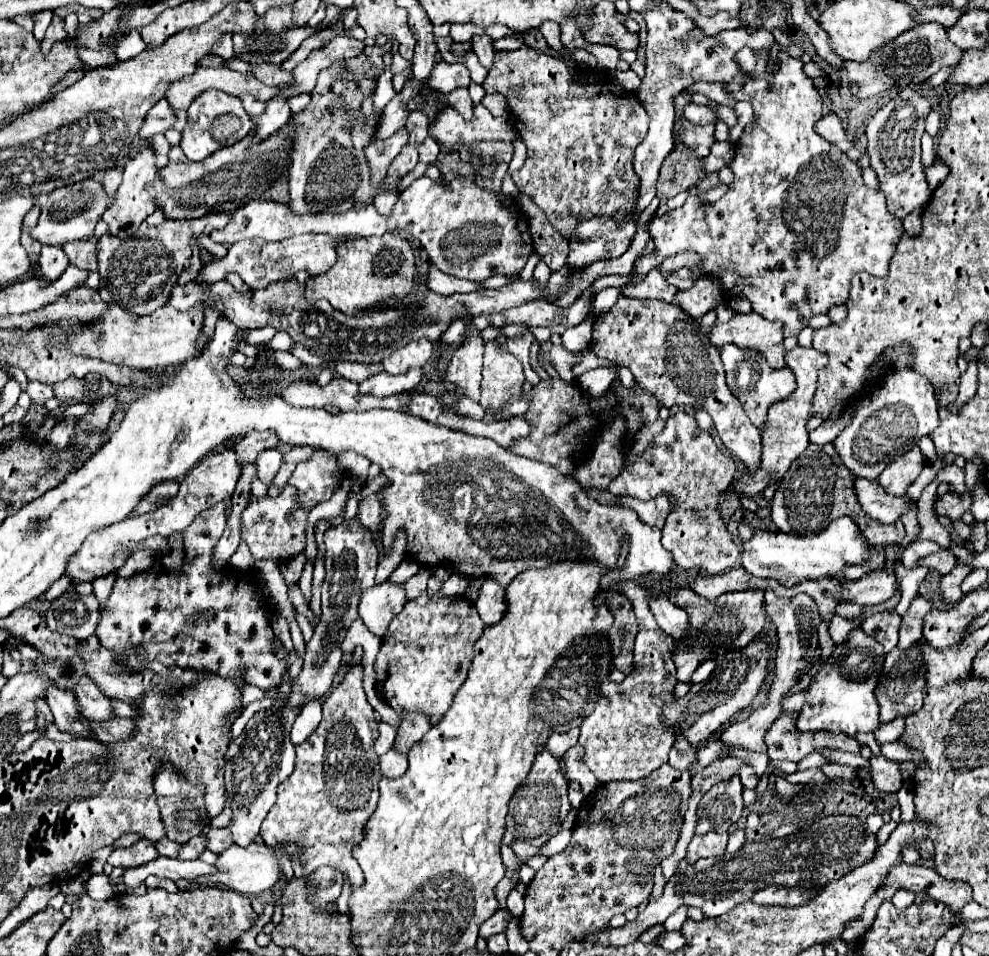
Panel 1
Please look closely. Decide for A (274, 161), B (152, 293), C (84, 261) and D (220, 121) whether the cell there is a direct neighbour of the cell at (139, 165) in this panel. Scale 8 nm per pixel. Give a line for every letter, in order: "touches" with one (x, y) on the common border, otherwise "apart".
A: touches (149, 192)
B: touches (116, 236)
C: touches (106, 224)
D: apart

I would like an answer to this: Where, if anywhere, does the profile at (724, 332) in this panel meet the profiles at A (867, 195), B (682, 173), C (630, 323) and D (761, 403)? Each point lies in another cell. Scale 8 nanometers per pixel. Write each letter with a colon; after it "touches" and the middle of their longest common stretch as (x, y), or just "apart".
A: touches (770, 320)
B: apart
C: touches (710, 341)
D: touches (754, 349)

